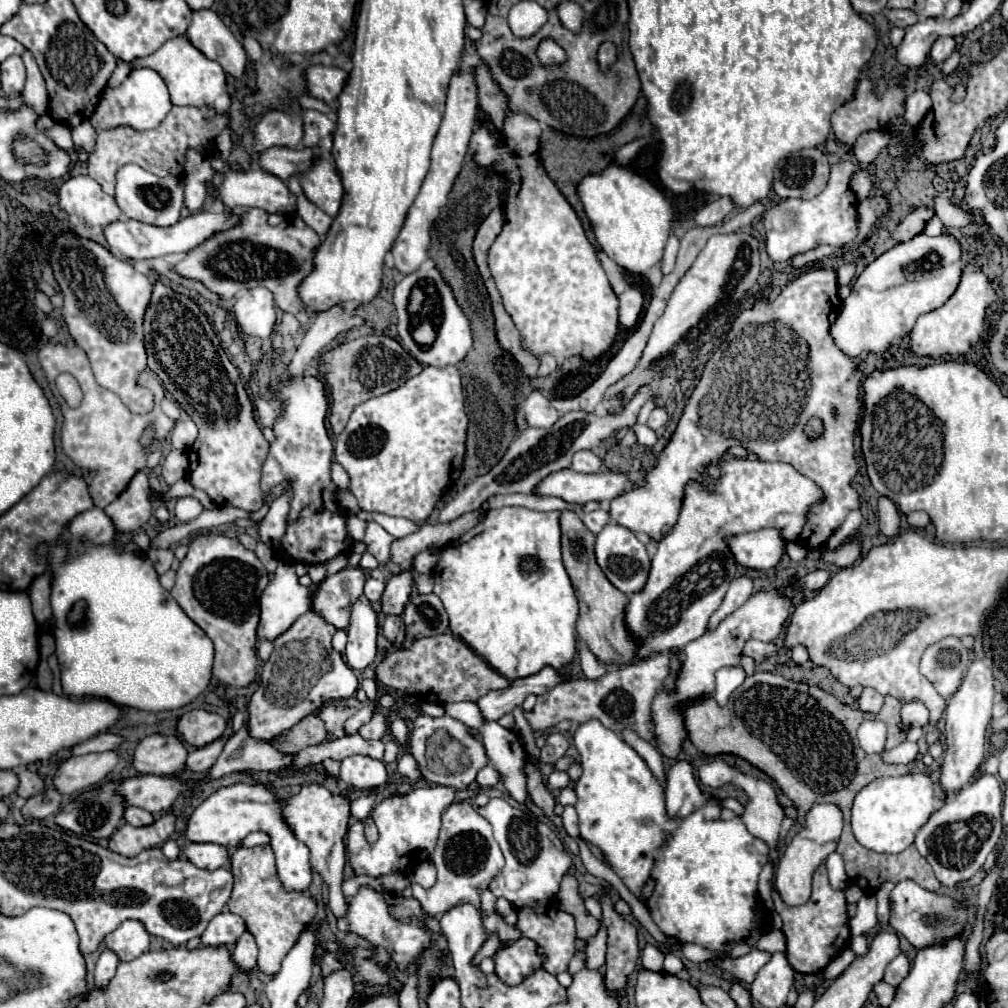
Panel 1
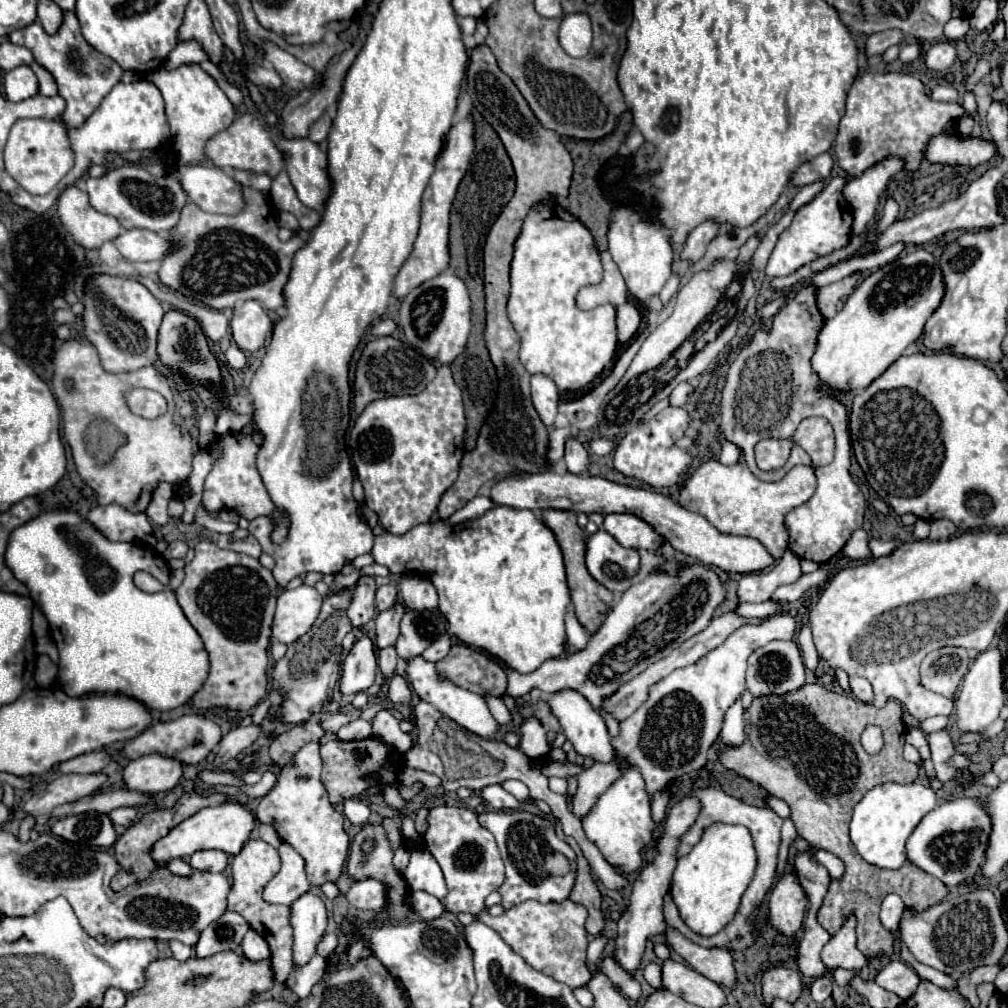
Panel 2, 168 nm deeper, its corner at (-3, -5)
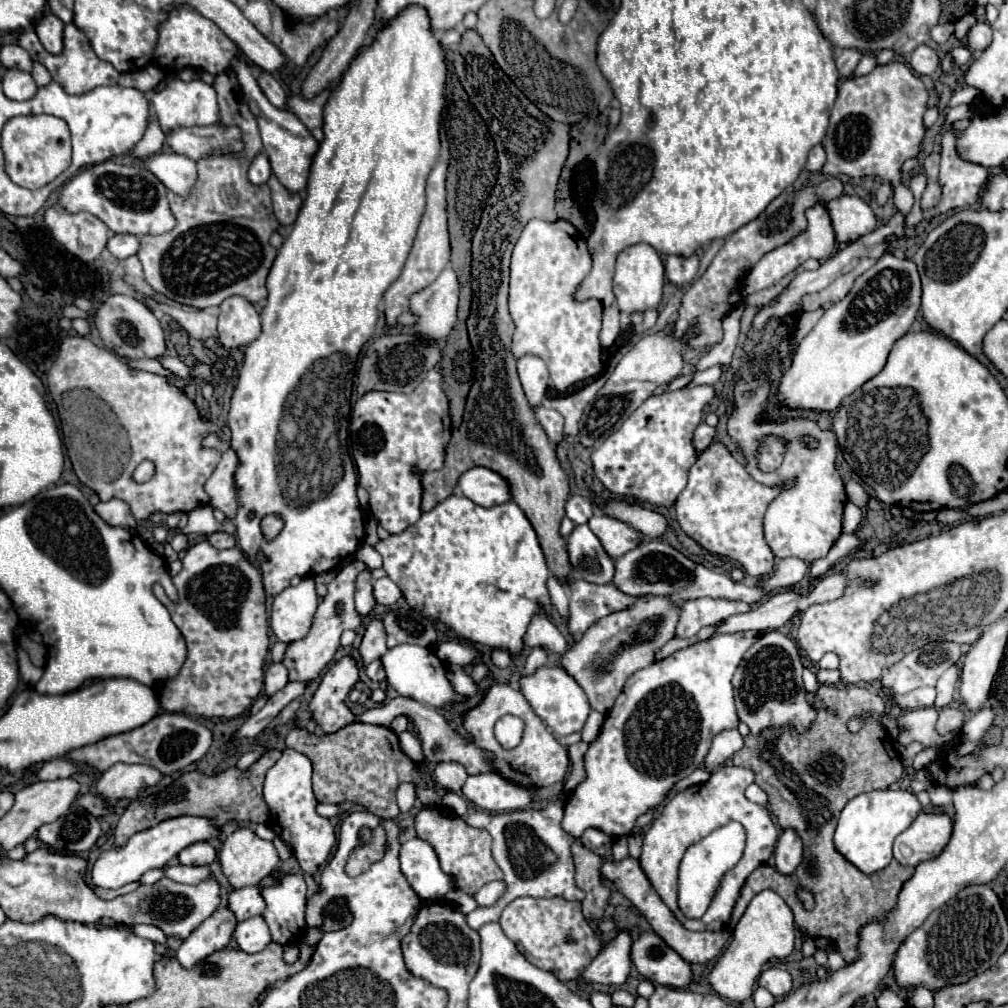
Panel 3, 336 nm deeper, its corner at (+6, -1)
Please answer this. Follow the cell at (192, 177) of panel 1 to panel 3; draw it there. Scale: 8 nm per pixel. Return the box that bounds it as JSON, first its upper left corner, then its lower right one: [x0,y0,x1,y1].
[149,76,219,134]

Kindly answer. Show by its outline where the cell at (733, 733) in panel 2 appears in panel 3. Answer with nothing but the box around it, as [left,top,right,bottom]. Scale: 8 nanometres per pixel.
[639,728,777,932]

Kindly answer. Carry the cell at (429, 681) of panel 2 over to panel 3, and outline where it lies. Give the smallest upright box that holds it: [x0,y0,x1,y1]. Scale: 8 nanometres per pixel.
[383,644,465,708]

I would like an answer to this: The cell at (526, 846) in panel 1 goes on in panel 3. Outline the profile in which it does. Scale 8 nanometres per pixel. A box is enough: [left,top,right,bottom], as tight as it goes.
[465,800,583,930]

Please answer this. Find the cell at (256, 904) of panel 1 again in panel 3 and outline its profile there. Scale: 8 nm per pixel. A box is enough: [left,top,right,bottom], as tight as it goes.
[219,828,279,888]

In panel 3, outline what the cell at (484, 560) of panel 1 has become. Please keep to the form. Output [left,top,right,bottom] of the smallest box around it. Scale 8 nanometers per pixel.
[375,494,553,656]

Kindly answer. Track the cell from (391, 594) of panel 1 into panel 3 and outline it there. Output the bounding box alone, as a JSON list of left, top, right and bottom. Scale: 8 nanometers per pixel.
[361,618,389,666]

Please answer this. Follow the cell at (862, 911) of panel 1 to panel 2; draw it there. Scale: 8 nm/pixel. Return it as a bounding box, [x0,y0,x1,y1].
[812,976,832,1002]

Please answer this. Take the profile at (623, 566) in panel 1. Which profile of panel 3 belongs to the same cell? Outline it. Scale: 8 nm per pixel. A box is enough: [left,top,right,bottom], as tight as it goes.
[567,524,615,584]

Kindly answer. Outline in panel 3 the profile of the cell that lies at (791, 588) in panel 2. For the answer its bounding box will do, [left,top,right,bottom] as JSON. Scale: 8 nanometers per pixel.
[613,540,765,604]

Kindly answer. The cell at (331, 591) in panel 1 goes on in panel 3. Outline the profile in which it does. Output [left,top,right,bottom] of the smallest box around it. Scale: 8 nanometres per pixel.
[355,570,375,616]

